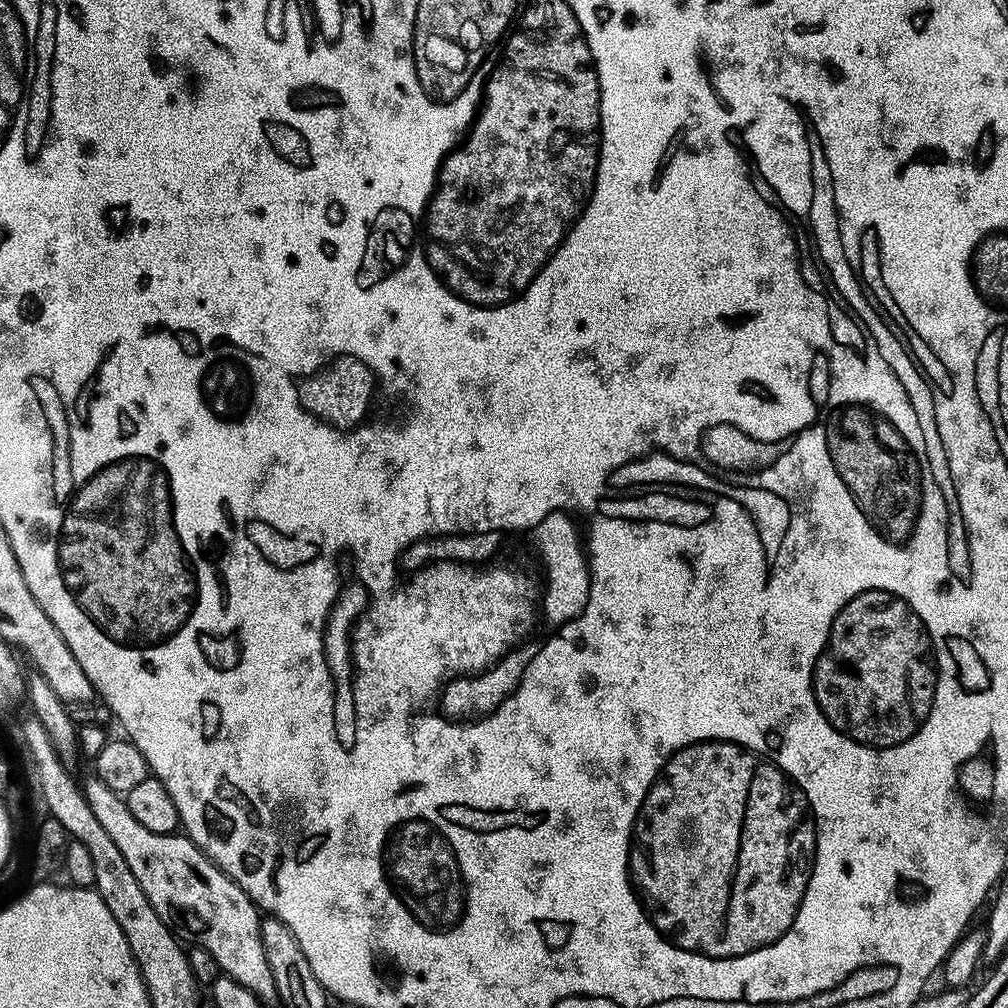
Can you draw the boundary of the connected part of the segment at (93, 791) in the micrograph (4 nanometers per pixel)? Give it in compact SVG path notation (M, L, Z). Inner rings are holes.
M89 774L82 780L82 787L90 810L94 810L94 818L102 822L114 846L122 850L122 858L126 858L134 878L138 878L138 886L150 898L150 906L170 926L175 925L177 916L181 926L196 939L193 941L210 950L223 975L242 982L246 990L259 998L261 1005L275 1005L278 993L274 974L270 974L270 962L266 962L266 950L262 950L262 913L254 901L187 835L154 834L146 830L130 814L127 799L110 790L100 776Z

